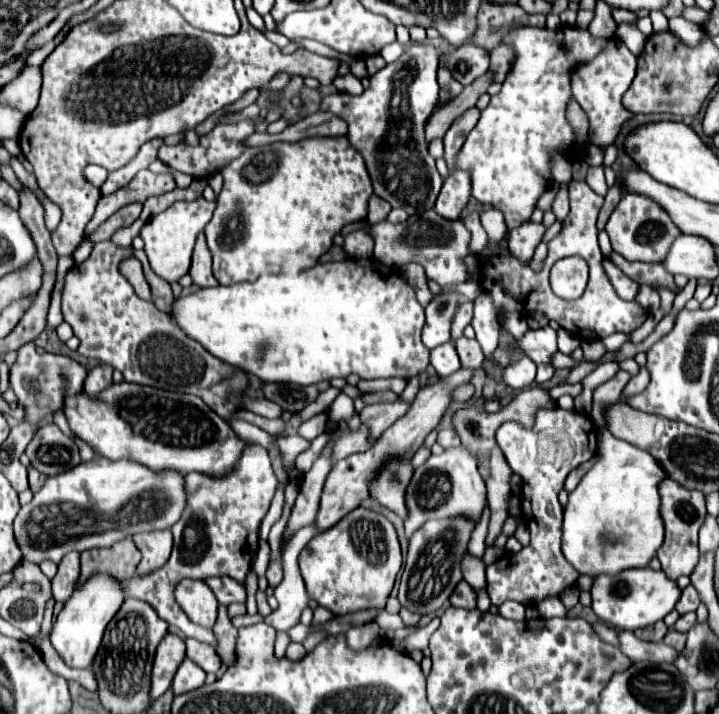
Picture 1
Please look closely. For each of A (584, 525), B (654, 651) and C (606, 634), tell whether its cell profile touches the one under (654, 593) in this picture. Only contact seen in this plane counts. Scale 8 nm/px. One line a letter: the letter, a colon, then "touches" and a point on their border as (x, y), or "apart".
A: touches (620, 571)
B: touches (627, 629)
C: touches (607, 625)

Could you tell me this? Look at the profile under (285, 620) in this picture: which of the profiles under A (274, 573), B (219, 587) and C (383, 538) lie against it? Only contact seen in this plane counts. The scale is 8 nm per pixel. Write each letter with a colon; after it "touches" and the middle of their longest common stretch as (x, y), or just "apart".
A: touches (282, 573)
B: apart
C: touches (300, 569)

